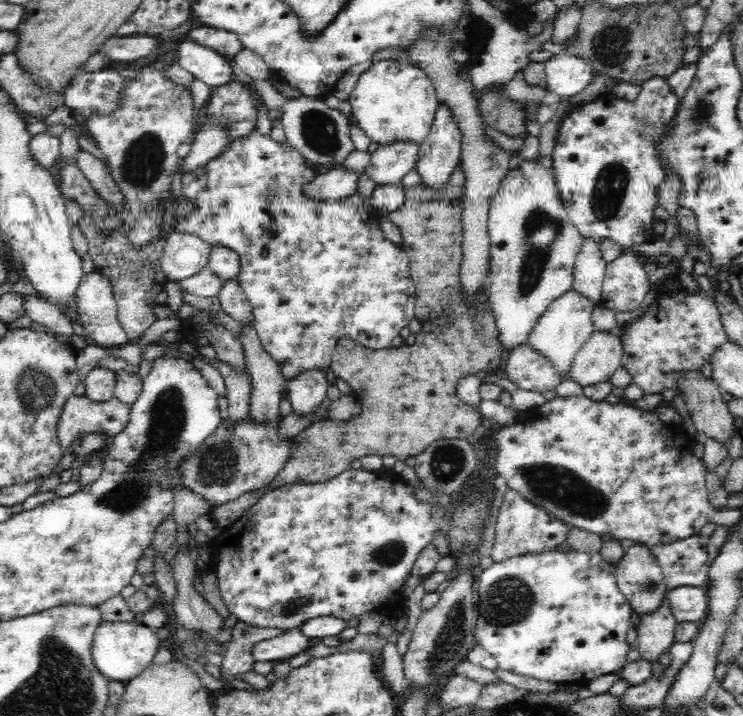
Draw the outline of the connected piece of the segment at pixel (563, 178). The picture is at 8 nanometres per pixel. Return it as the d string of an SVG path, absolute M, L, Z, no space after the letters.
M656 75L641 86L642 92L634 102L603 95L593 102L568 107L558 120L558 138L551 156L553 180L556 181L569 220L580 235L598 244L610 240L626 250L648 243L646 232L655 230L654 209L659 205L657 192L666 176L657 146L664 128L679 106L679 98L673 94L665 77Z

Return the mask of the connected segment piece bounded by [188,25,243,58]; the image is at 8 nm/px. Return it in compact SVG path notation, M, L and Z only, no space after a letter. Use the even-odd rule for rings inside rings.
M205 25L189 31L188 38L229 58L233 58L243 46L235 33Z

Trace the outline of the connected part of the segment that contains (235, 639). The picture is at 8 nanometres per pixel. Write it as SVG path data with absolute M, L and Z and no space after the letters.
M237 620L230 628L230 640L226 642L223 653L221 675L224 680L236 680L240 674L252 670L250 648L262 640L270 640L283 635L281 628L258 628L247 622Z

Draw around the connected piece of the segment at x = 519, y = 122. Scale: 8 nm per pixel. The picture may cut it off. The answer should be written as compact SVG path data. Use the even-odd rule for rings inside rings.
M506 83L489 85L484 88L483 98L480 100L480 113L488 126L496 128L498 132L511 136L512 138L523 138L530 136L526 129L526 109L530 103L518 103L508 99L504 95Z

